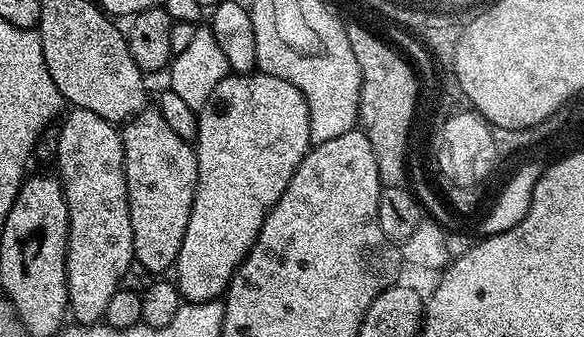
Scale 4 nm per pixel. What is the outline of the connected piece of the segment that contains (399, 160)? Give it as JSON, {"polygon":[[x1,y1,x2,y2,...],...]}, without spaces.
{"polygon":[[351,30,352,48,364,66,365,84,360,88,360,115,359,128,363,129,366,139,370,139,370,147,374,147,374,159,378,159,378,179,383,187,405,187,408,182,408,167,410,161,403,155,404,130,408,125,408,117,411,116,413,84,412,77,408,74,404,64,392,56,392,52,368,37,363,31]]}

